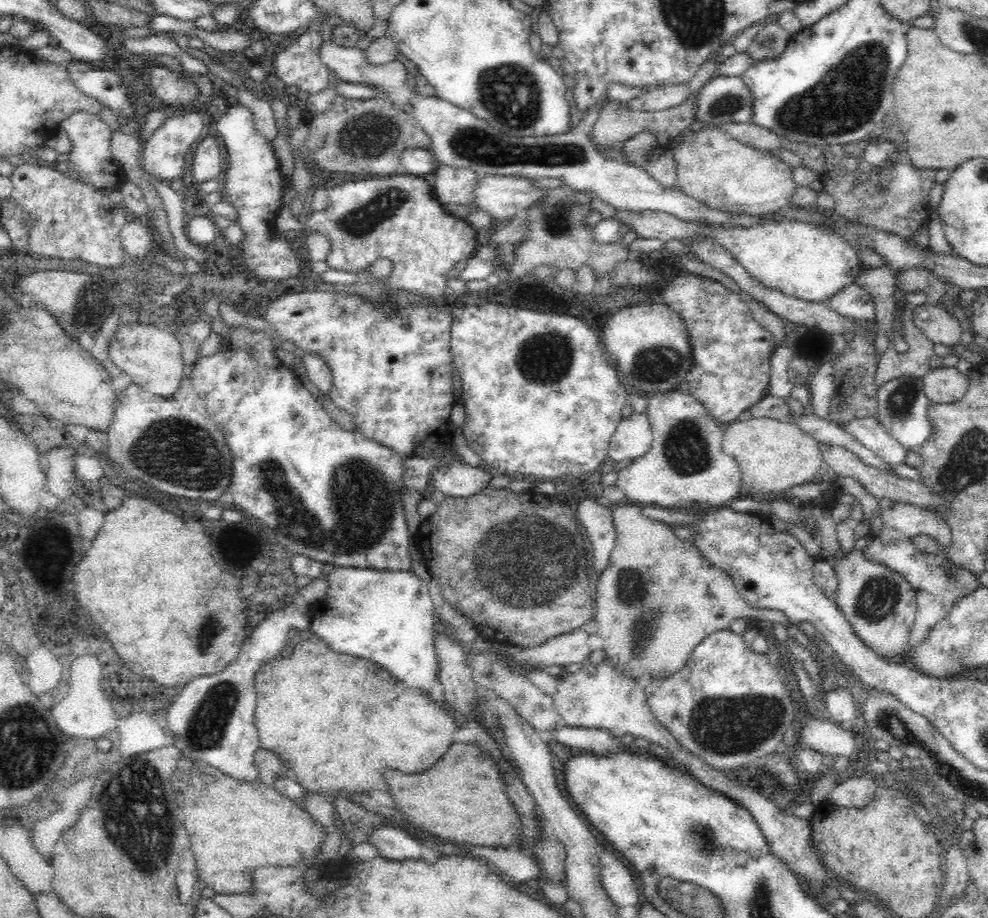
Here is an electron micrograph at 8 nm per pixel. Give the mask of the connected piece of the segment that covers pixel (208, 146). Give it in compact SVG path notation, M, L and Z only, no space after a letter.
M208 134L201 140L200 146L194 152L192 160L192 174L196 184L206 182L207 180L221 178L224 170L224 160L220 154L220 146L216 142L216 136Z

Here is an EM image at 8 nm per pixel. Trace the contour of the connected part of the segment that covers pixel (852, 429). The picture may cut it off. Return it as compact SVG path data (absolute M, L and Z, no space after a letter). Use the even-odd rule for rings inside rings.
M864 416L864 418L852 418L846 424L838 424L844 433L848 433L875 452L882 461L890 464L903 464L906 458L906 447L894 440L876 416Z

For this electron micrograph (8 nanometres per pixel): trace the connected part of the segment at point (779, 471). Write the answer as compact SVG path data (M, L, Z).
M751 418L745 421L730 421L723 425L722 452L730 455L740 467L741 487L752 498L768 495L783 496L786 489L818 479L818 469L823 462L823 455L818 449L818 441L804 432L796 423L782 422L769 418Z

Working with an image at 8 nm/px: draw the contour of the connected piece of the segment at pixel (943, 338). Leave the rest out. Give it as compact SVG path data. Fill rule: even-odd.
M923 305L913 307L912 322L933 343L958 345L962 336L962 329L958 319L950 316L942 305Z

